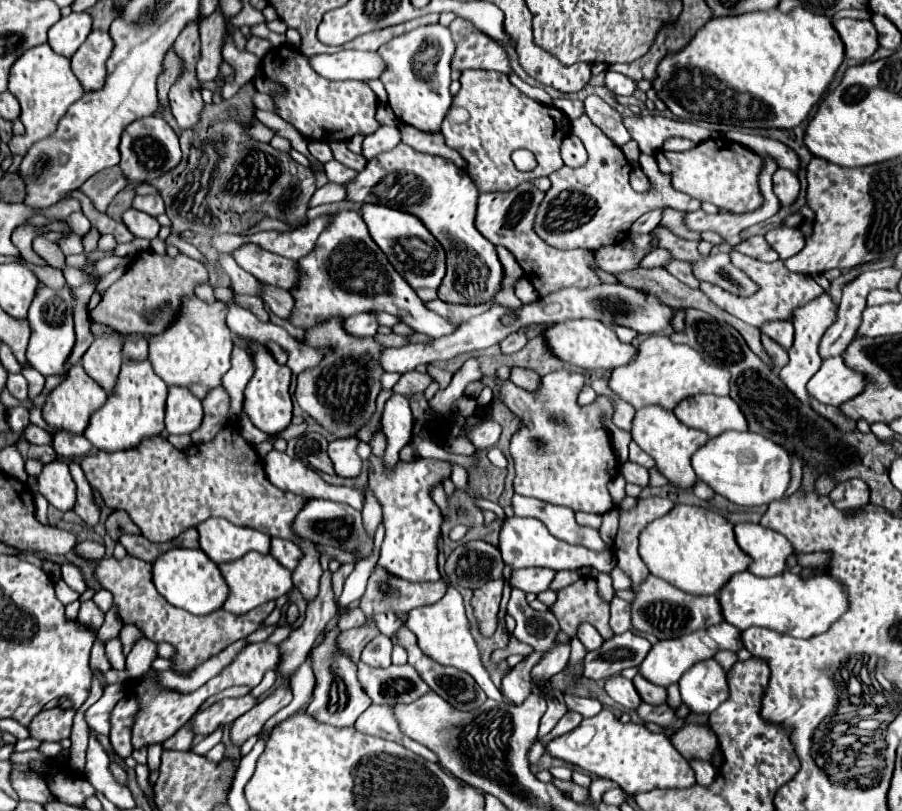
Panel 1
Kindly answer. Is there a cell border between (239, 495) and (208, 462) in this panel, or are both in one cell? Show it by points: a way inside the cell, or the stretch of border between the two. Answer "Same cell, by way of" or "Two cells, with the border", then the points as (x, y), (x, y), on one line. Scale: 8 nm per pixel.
Same cell, by way of (242, 493)

